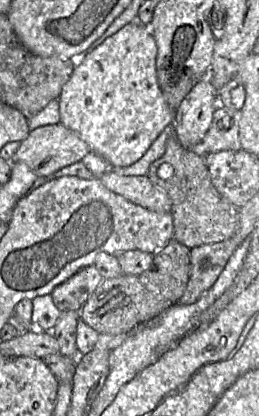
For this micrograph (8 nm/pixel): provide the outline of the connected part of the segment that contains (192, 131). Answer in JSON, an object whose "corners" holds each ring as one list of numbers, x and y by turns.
{"corners":[[209,79,194,85,181,102,173,122,175,138,185,149,202,141,218,106,218,92]]}

